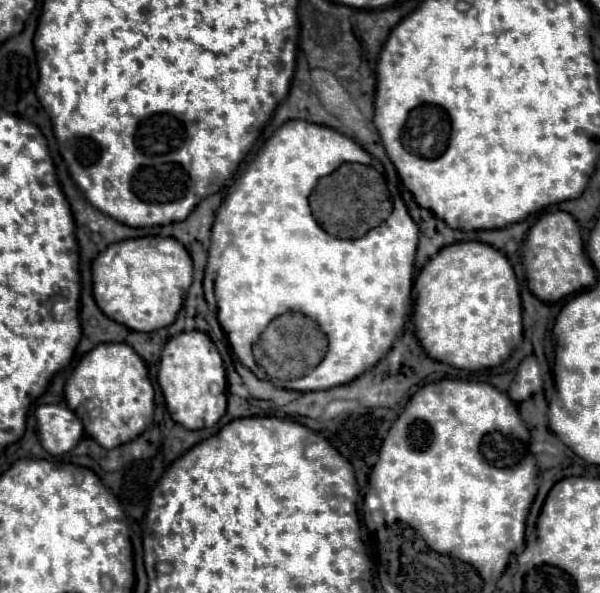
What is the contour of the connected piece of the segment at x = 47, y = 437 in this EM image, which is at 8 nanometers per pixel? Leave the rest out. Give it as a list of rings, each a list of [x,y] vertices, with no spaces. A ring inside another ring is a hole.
[[[41,404],[35,416],[41,444],[53,456],[69,452],[83,436],[81,420],[63,404]]]

